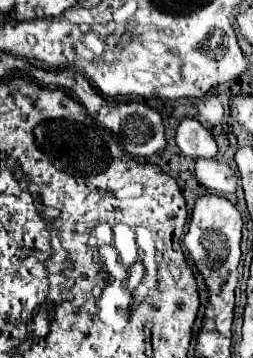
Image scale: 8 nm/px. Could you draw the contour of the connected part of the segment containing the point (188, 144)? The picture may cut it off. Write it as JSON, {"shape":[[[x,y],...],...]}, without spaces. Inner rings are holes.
{"shape":[[[184,118],[176,130],[176,142],[186,156],[192,158],[214,158],[216,140],[214,136],[194,118]]]}

